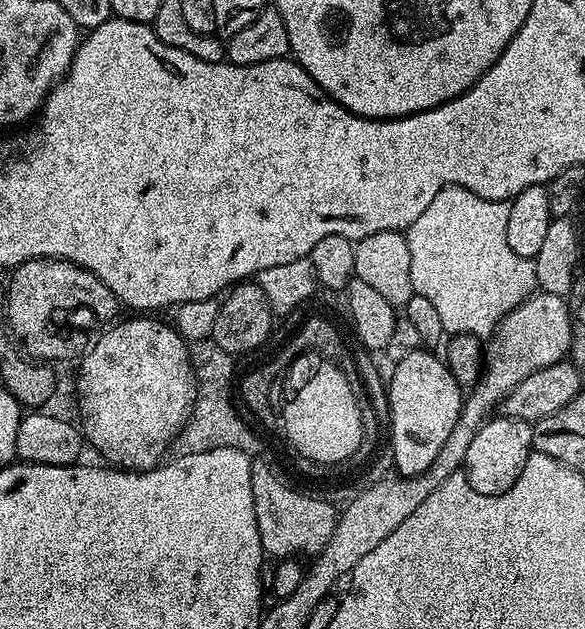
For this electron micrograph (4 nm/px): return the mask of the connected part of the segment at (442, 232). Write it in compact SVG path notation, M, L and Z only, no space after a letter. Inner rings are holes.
M445 186L423 208L419 220L404 231L407 248L411 250L411 284L413 293L435 304L446 335L473 334L485 340L511 311L525 302L538 289L534 259L515 256L507 244L509 202L483 200L462 186Z

